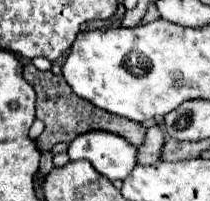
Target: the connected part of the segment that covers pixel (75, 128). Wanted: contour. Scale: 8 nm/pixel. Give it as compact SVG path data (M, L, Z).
M32 63L24 67L24 79L34 87L38 99L36 99L36 117L44 123L42 135L36 139L36 145L40 151L50 151L56 143L72 143L74 137L88 133L88 131L108 131L114 135L124 137L134 147L142 145L142 135L146 133L146 127L142 123L134 123L130 119L112 115L108 111L102 111L94 107L90 101L74 95L72 87L66 83L64 75L54 75L52 71L38 71Z

